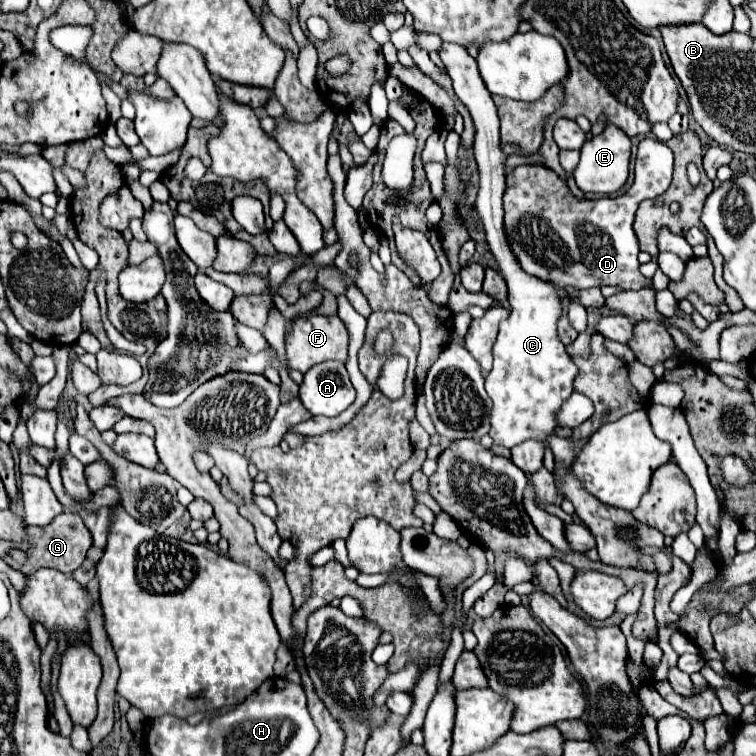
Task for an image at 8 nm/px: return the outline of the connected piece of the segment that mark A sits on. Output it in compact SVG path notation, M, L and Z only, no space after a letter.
M330 360L316 364L304 374L304 382L300 384L300 400L312 416L332 418L342 414L356 400L356 390L344 364Z

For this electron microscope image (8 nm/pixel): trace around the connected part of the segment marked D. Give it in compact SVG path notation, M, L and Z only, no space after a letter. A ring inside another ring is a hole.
M644 138L638 146L636 168L634 168L634 186L616 198L600 198L578 202L568 186L550 170L538 166L518 166L506 176L506 192L504 192L504 228L510 240L514 254L518 256L520 266L542 280L550 280L560 288L576 286L576 288L602 288L602 286L618 286L620 290L640 290L646 286L646 278L640 272L638 262L638 238L632 230L634 212L638 204L646 198L660 196L672 180L672 150L658 140Z

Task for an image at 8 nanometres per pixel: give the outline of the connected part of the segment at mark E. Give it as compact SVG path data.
M606 126L600 136L594 136L582 146L582 156L574 168L574 180L582 192L600 192L614 194L628 180L628 162L630 162L630 138L616 126Z

